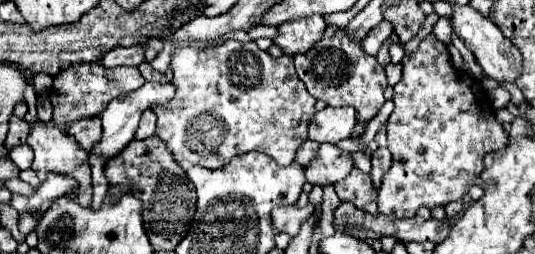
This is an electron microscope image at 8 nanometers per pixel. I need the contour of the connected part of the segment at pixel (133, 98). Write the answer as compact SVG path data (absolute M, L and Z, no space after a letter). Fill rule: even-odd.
M169 81L167 83L145 83L143 87L139 87L139 89L131 91L131 93L125 93L123 97L117 97L115 101L111 101L111 105L107 105L107 109L101 113L103 137L101 137L99 145L93 151L101 153L105 159L115 157L123 147L127 147L133 141L139 119L141 119L141 113L147 111L153 105L161 105L161 103L171 101L173 95L175 95L175 85L169 83Z

